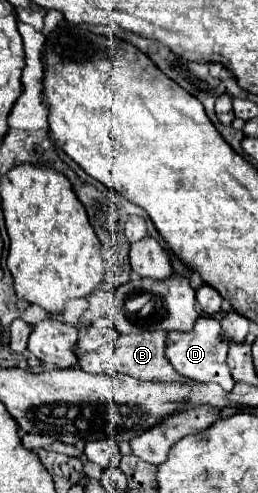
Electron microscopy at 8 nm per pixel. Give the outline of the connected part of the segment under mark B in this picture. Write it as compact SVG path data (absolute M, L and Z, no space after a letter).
M150 331L150 333L130 333L130 335L120 335L116 341L86 353L80 357L80 367L88 373L124 373L130 377L136 377L140 381L164 381L164 383L186 383L186 377L182 377L180 373L176 373L176 369L170 365L170 361L164 355L166 349L166 331Z

